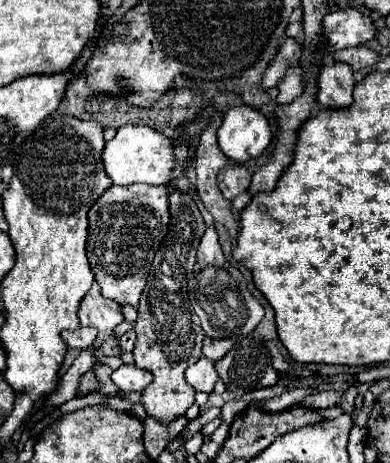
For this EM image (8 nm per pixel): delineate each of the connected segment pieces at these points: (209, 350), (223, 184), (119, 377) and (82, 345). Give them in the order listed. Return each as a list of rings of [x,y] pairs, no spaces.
[[[206,337],[206,339],[204,339],[202,353],[204,353],[204,357],[208,357],[210,361],[218,361],[218,359],[222,359],[222,357],[230,351],[232,345],[234,345],[232,339],[210,339],[210,337]]]
[[[230,165],[218,175],[218,187],[226,199],[234,199],[236,195],[248,191],[250,179],[252,175],[244,165]]]
[[[122,365],[112,373],[112,381],[122,391],[144,391],[152,383],[152,375],[136,365]]]
[[[78,327],[74,331],[62,331],[62,339],[68,343],[70,349],[82,351],[94,343],[96,329],[94,327]]]

